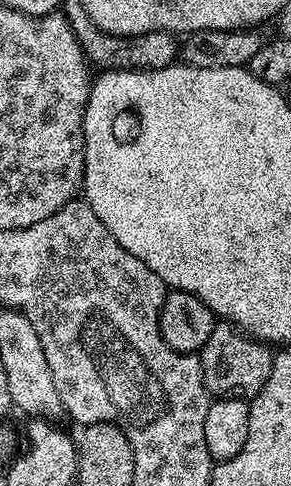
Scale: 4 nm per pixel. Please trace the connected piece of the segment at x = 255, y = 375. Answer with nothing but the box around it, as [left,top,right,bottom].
[200,321,274,396]

